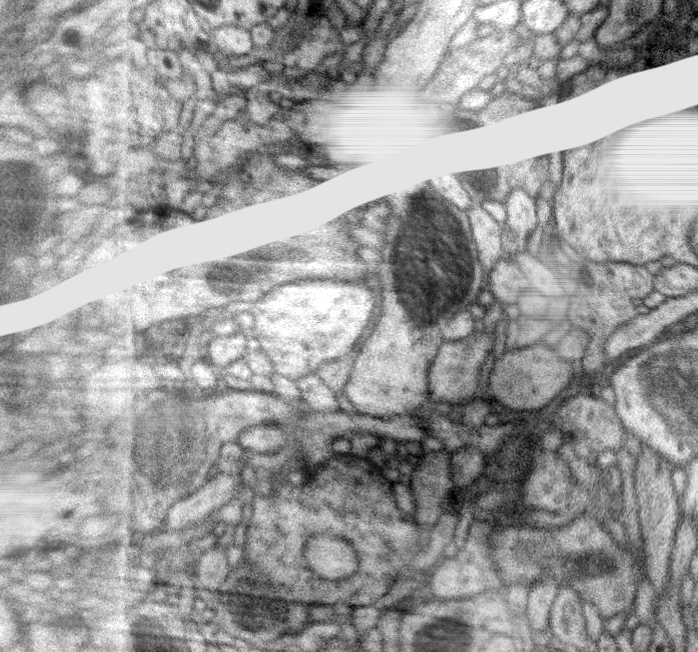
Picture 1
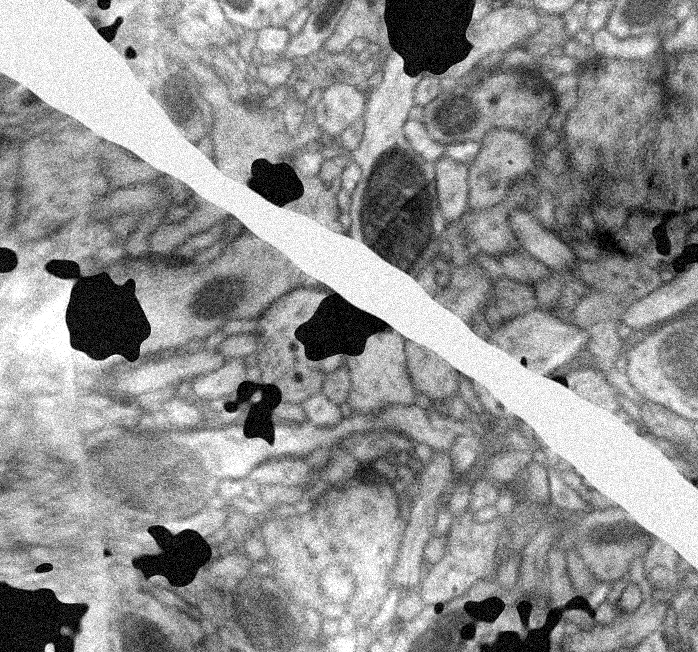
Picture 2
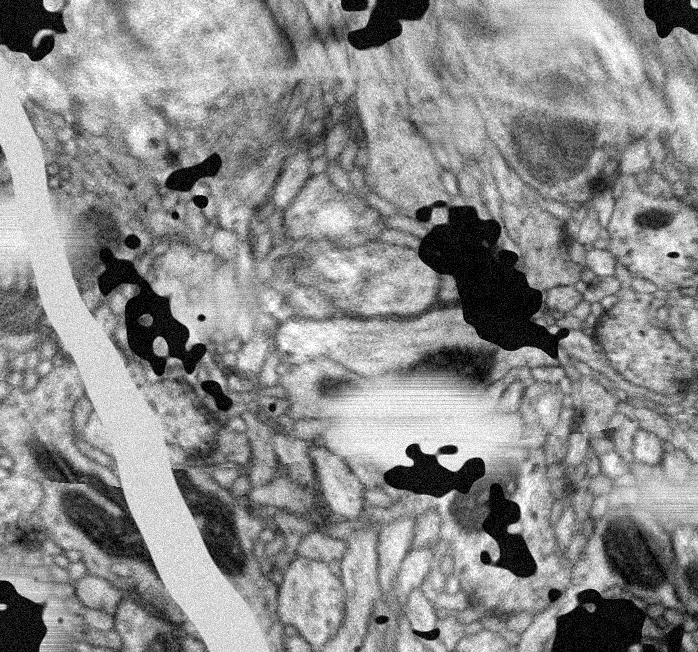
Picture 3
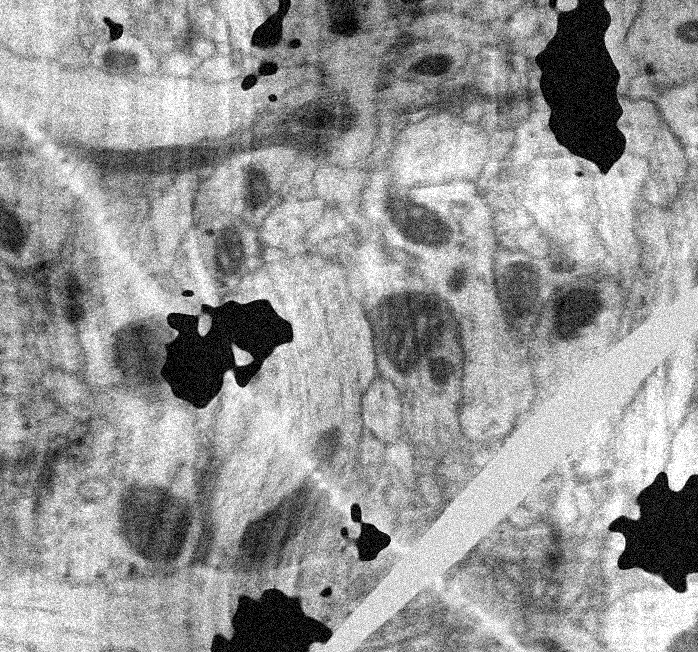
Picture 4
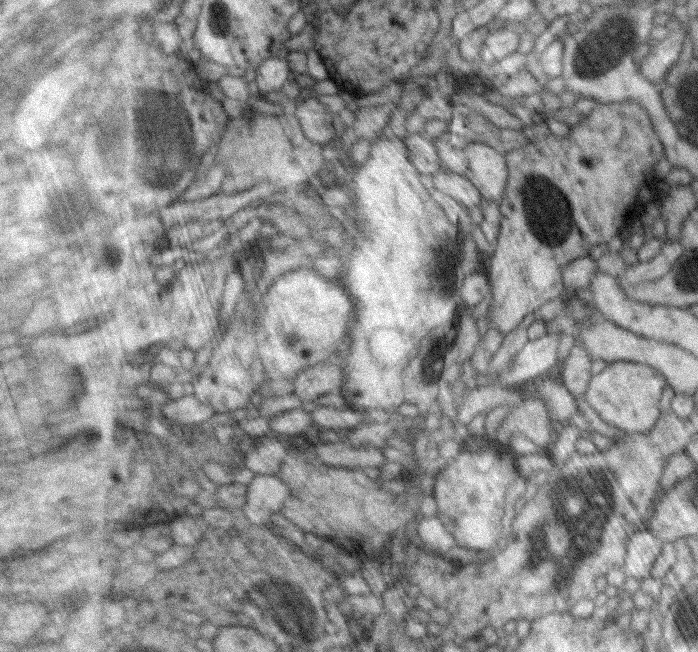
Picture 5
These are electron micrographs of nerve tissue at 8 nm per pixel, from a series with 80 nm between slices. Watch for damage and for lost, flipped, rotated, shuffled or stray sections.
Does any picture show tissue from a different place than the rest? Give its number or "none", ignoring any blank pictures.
4

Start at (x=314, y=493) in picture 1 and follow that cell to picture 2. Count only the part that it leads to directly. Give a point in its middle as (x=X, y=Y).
(x=362, y=525)

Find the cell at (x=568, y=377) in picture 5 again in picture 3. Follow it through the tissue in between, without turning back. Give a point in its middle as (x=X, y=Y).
(x=318, y=547)

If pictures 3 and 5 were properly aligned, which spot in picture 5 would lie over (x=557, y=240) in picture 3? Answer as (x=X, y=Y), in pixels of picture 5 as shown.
(x=247, y=128)

